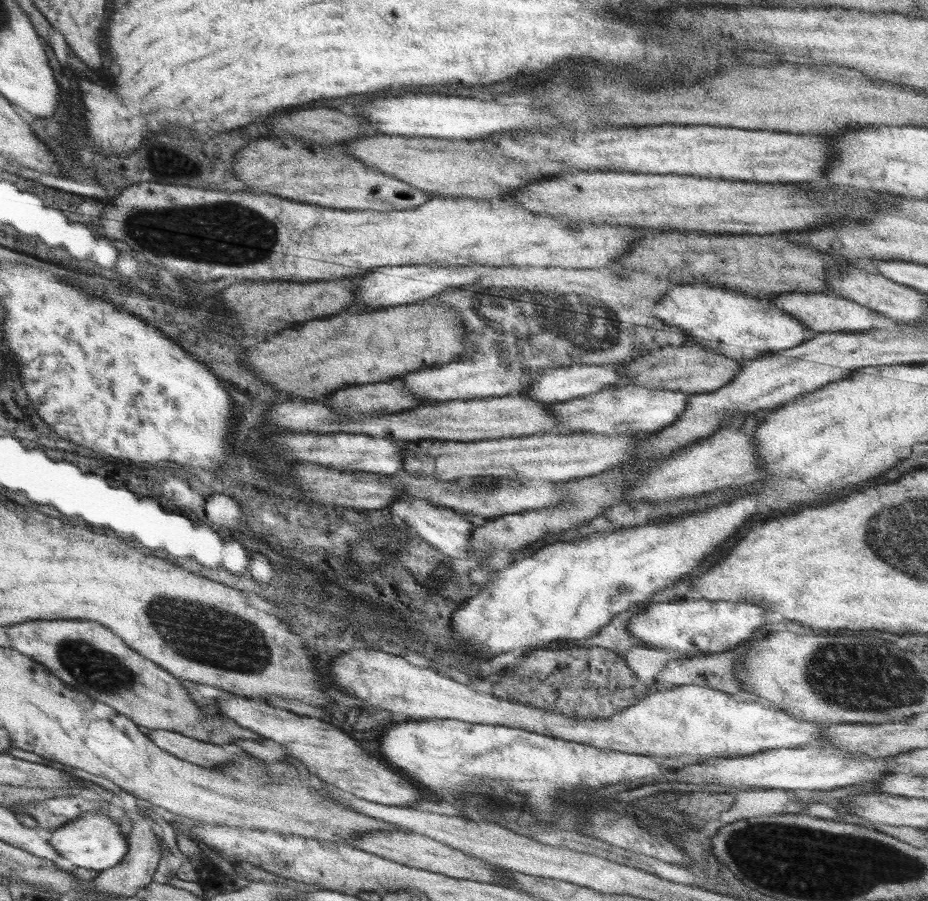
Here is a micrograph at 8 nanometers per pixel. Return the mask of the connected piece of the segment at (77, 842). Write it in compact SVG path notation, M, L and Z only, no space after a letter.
M88 811L82 816L68 821L65 826L52 831L48 843L60 852L65 859L70 859L77 867L88 868L94 871L104 871L123 862L128 853L128 840L124 832L120 832L120 824L110 815L102 811Z

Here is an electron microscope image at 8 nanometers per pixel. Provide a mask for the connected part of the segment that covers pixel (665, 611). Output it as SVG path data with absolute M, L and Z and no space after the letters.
M704 599L704 600L690 600L690 602L662 602L662 604L656 603L654 604L654 606L649 606L644 611L640 612L640 614L636 614L636 616L632 616L632 618L630 618L630 622L628 622L628 633L630 633L630 635L634 635L634 637L636 637L638 641L642 642L643 644L647 644L647 646L656 647L659 649L666 649L673 652L678 652L680 653L679 658L690 658L694 656L694 654L697 654L697 652L719 653L719 652L727 651L728 648L734 648L736 644L746 642L747 639L750 638L752 634L754 634L754 630L757 630L762 626L766 626L768 630L769 626L766 625L766 620L764 619L764 616L766 616L766 614L768 613L769 613L768 609L766 609L766 607L762 607L762 605L752 604L748 601L732 602L732 601L723 601L723 600L711 601L708 599Z

